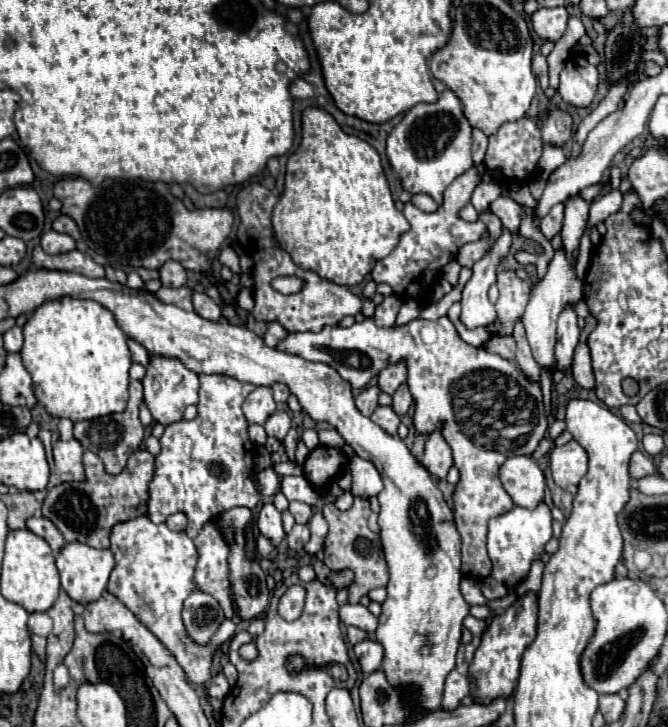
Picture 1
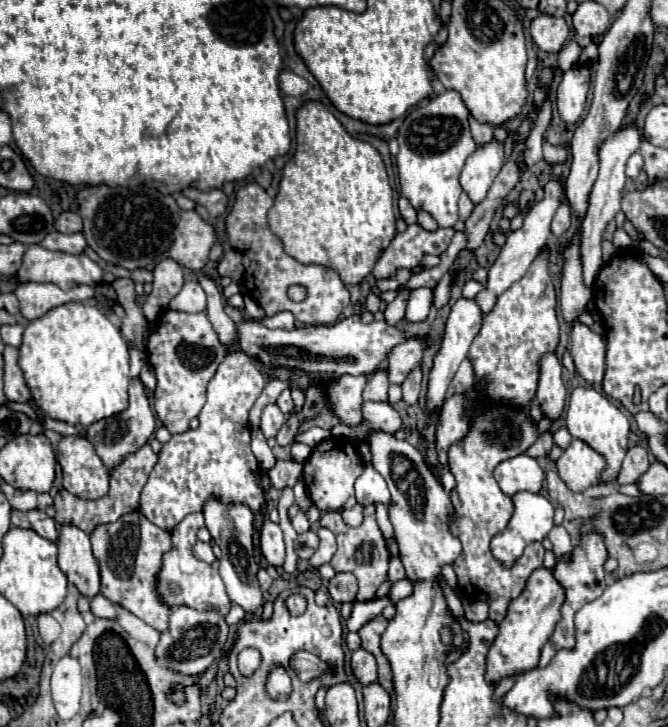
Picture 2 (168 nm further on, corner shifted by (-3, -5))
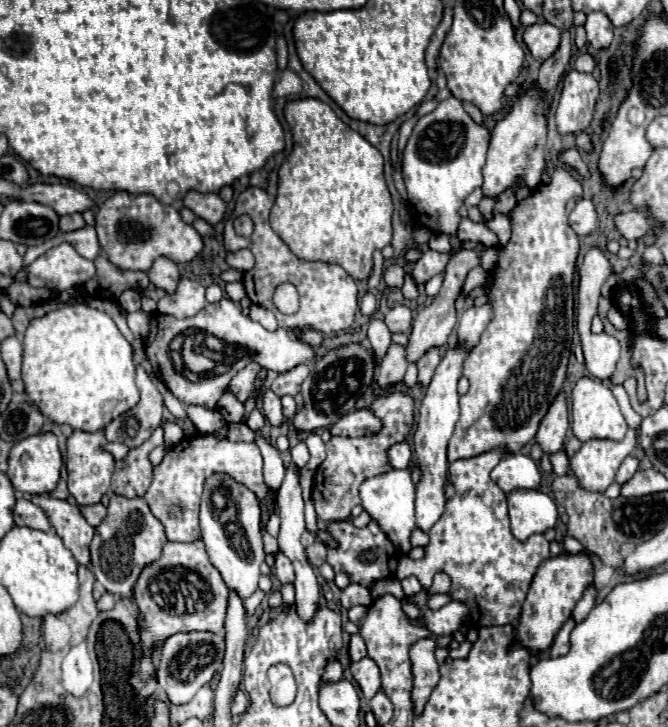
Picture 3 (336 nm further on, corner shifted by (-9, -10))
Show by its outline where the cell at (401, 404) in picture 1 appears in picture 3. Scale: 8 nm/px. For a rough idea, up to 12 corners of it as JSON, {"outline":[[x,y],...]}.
{"outline":[[440,349],[428,351],[418,361],[418,383],[430,385]]}

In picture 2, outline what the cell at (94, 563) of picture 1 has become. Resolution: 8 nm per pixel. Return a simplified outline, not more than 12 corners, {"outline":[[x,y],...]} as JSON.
{"outline":[[58,526],[58,564],[88,600],[100,592],[90,538]]}

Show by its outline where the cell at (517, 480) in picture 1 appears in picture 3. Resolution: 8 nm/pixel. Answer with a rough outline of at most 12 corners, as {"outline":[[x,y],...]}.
{"outline":[[524,453],[506,455],[490,473],[504,491],[538,489],[542,475]]}

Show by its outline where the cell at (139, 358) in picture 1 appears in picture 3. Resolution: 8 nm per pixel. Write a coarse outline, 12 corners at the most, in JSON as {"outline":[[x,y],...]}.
{"outline":[[132,289],[124,291],[118,299],[126,313],[138,311],[140,295]]}

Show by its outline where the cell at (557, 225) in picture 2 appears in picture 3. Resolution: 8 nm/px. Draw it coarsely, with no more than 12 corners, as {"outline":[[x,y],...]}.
{"outline":[[582,199],[568,219],[582,237],[596,229],[594,205]]}

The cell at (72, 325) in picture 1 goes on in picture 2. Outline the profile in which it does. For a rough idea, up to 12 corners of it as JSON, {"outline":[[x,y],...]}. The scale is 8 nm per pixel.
{"outline":[[92,302],[30,320],[18,366],[74,426],[128,406],[128,342]]}

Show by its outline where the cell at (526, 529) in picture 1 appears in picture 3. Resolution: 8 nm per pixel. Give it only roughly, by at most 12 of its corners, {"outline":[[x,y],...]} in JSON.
{"outline":[[512,491],[508,509],[518,541],[546,533],[558,521],[542,491]]}

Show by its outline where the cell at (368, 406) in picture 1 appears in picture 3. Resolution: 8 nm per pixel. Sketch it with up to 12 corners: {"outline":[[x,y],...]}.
{"outline":[[390,345],[378,371],[376,383],[388,389],[404,379],[406,351]]}

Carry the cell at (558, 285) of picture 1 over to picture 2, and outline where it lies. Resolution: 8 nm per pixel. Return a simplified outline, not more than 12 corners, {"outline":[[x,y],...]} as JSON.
{"outline":[[556,354],[540,362],[536,400],[556,422],[564,410],[566,388]]}

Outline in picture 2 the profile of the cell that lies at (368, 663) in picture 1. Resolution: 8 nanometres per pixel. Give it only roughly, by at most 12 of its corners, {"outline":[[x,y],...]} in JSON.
{"outline":[[364,648],[352,652],[352,672],[362,686],[378,680],[376,660]]}

